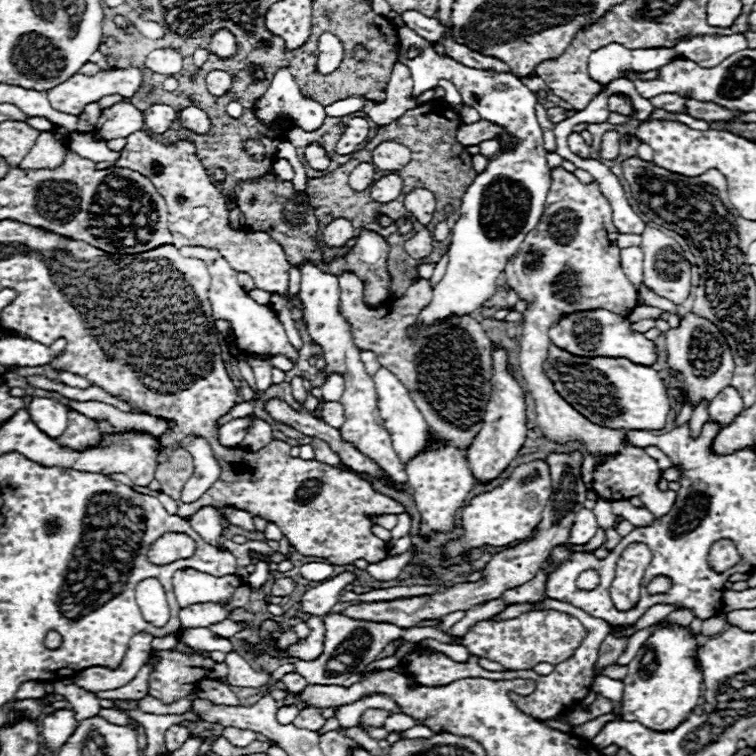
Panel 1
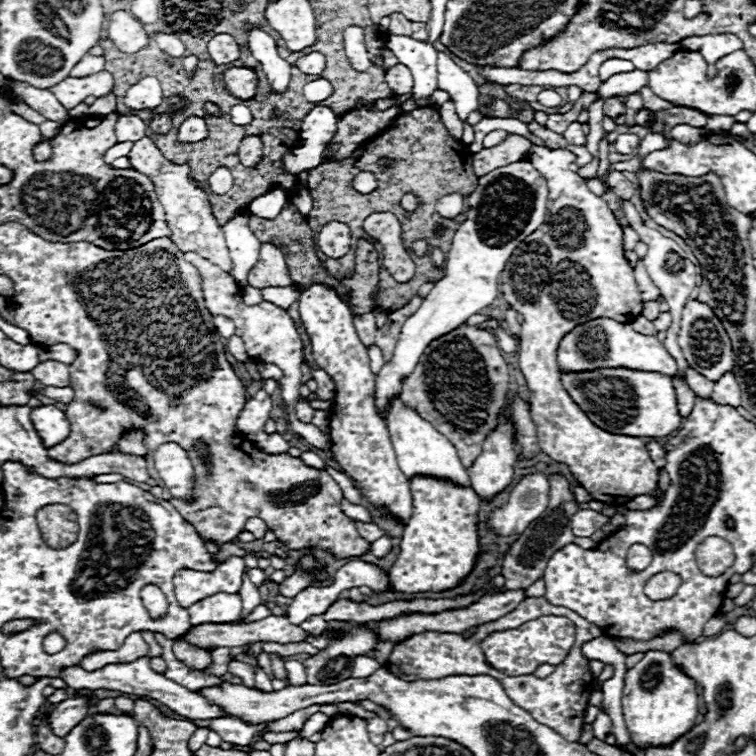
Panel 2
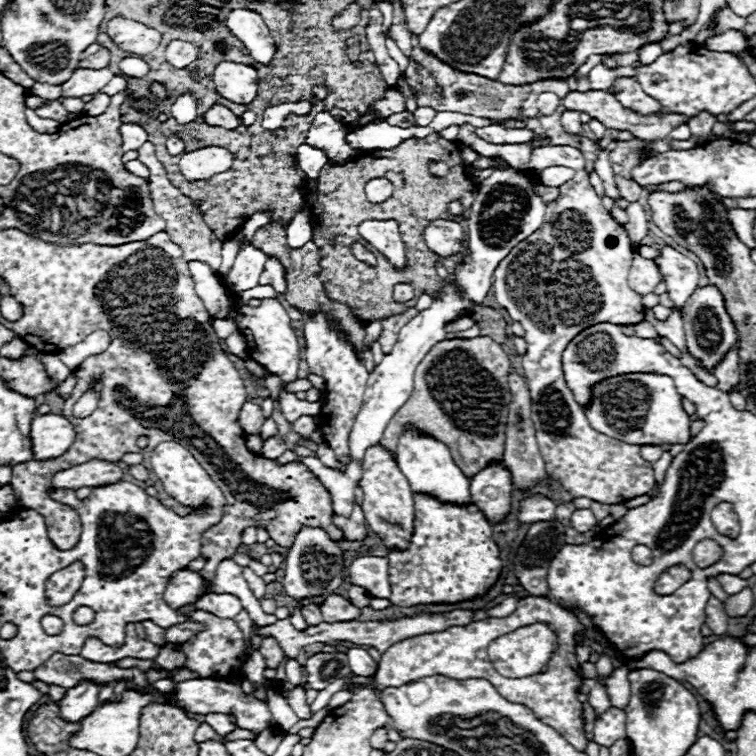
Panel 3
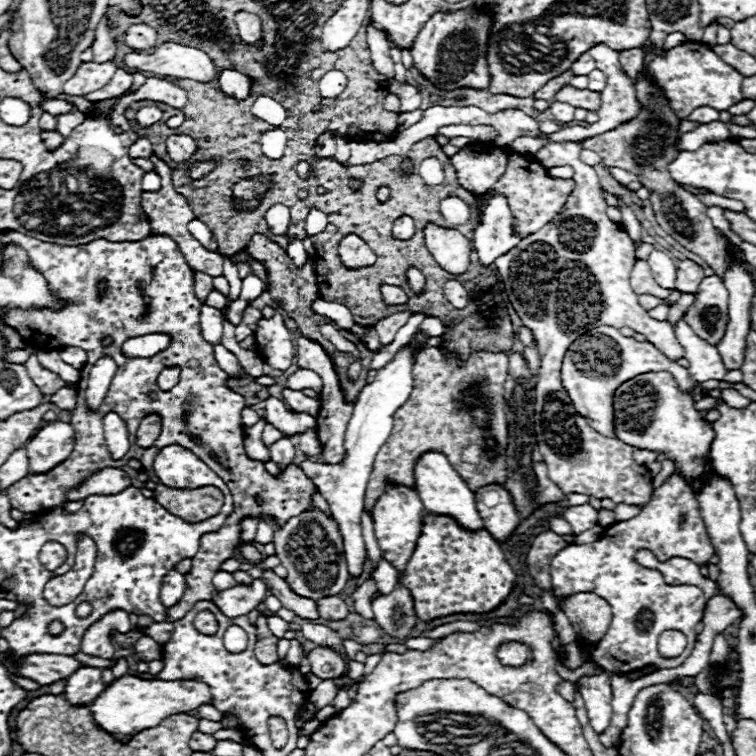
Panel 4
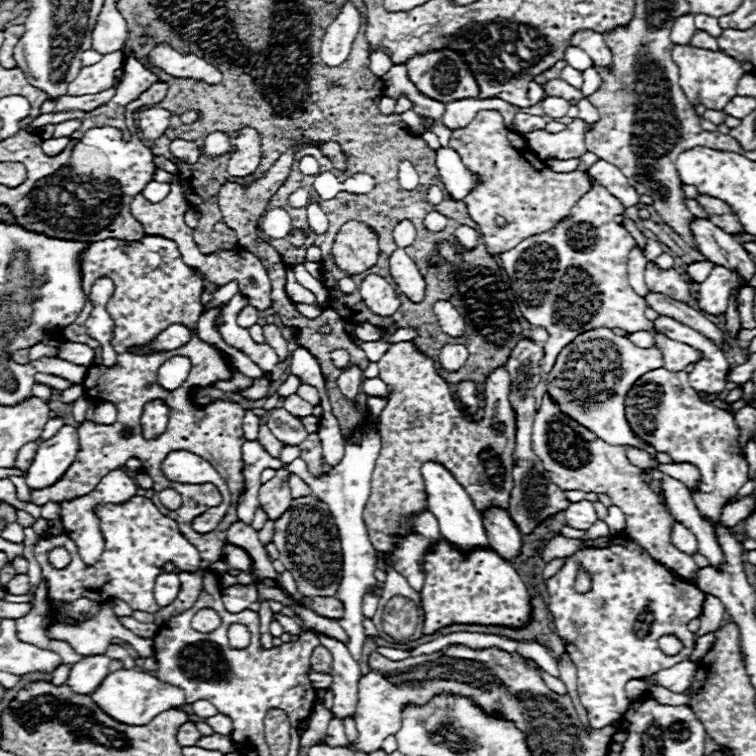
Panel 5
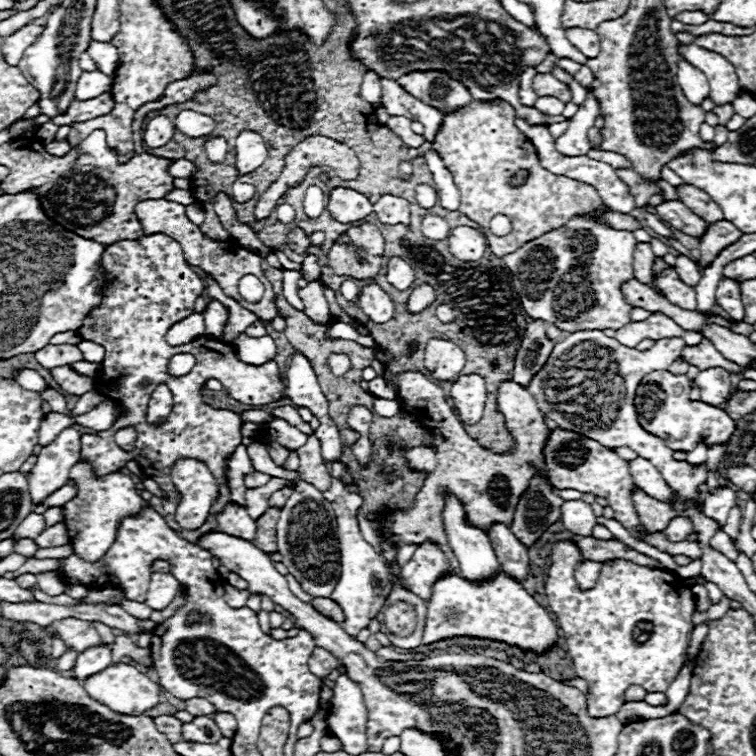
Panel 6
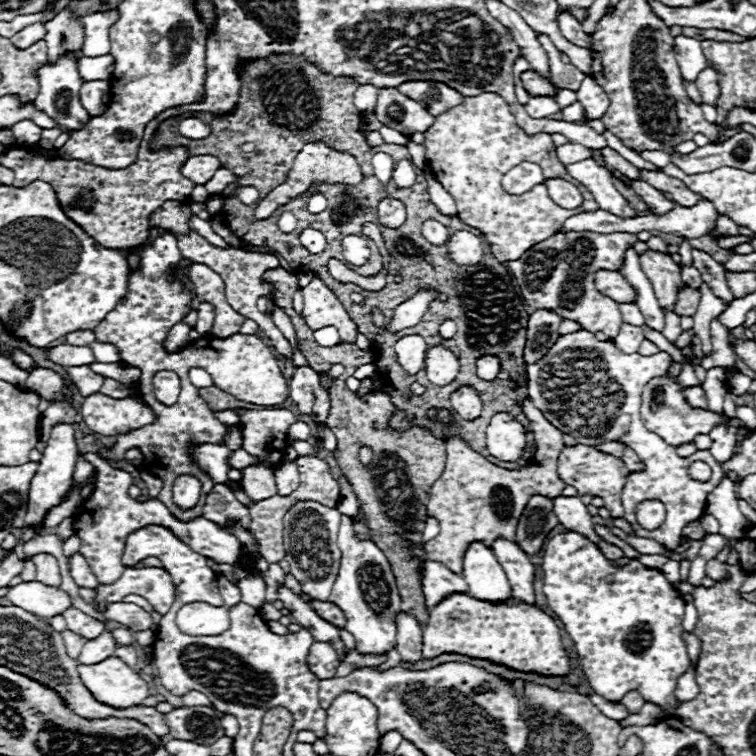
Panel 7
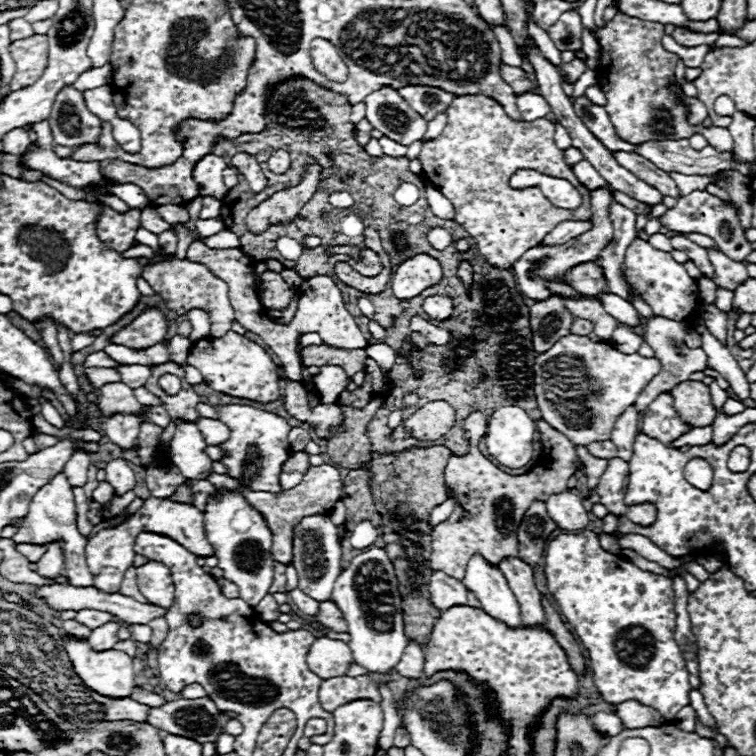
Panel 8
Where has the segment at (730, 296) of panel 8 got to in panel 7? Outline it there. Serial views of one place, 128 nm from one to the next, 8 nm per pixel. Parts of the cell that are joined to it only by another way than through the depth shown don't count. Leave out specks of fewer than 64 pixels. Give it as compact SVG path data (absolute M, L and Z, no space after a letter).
M706 282L700 286L700 296L702 298L698 304L698 312L692 318L694 318L694 330L702 342L702 352L708 352L710 350L710 322L720 312L726 310L726 304L722 304L722 300L712 294Z

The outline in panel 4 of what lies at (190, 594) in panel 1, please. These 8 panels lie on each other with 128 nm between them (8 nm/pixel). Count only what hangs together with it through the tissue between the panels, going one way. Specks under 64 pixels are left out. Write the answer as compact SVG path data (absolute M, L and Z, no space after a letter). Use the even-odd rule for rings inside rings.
M178 570L168 572L168 576L164 578L164 584L162 584L162 590L160 590L160 600L162 600L162 604L164 604L166 608L178 604L180 598L184 596L184 590L186 590L184 574L180 574ZM220 570L220 572L216 572L216 576L214 576L214 586L216 586L216 590L226 590L226 588L232 588L232 586L238 586L238 584L242 584L242 582L236 582L230 572L222 572L222 570ZM266 616L266 622L268 622L268 628L272 630L272 634L274 634L274 636L278 636L278 638L282 638L282 636L284 636L284 632L286 632L288 624L286 624L280 616Z

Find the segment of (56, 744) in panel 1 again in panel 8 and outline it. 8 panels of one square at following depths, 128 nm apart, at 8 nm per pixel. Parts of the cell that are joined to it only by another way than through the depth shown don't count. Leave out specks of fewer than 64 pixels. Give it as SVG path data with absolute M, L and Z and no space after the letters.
M108 622L96 630L92 630L92 634L88 636L88 644L92 650L96 652L104 652L104 650L112 650L114 644L118 642L118 624L116 622Z

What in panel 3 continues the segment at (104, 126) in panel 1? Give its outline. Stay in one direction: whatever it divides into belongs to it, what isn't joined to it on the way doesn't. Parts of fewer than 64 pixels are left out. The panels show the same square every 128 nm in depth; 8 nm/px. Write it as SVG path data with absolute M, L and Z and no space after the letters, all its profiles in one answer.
M122 124L120 136L122 136L122 150L134 150L148 140L146 130L138 124Z

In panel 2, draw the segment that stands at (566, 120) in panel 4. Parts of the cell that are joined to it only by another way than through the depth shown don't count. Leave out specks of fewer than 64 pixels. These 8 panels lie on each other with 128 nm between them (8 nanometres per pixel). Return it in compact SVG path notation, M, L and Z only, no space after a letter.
M572 122L568 126L568 130L564 132L564 138L568 140L568 144L574 144L574 146L586 146L586 136L582 132L582 124L578 122Z

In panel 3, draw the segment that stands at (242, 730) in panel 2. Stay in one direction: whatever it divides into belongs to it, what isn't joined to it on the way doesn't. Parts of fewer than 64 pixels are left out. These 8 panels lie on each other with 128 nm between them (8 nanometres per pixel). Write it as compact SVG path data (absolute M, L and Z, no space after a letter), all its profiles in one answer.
M220 712L218 714L204 715L203 721L206 724L210 724L218 736L228 736L230 732L234 732L238 728L238 726L232 724L232 720L230 720L228 714L220 714Z

